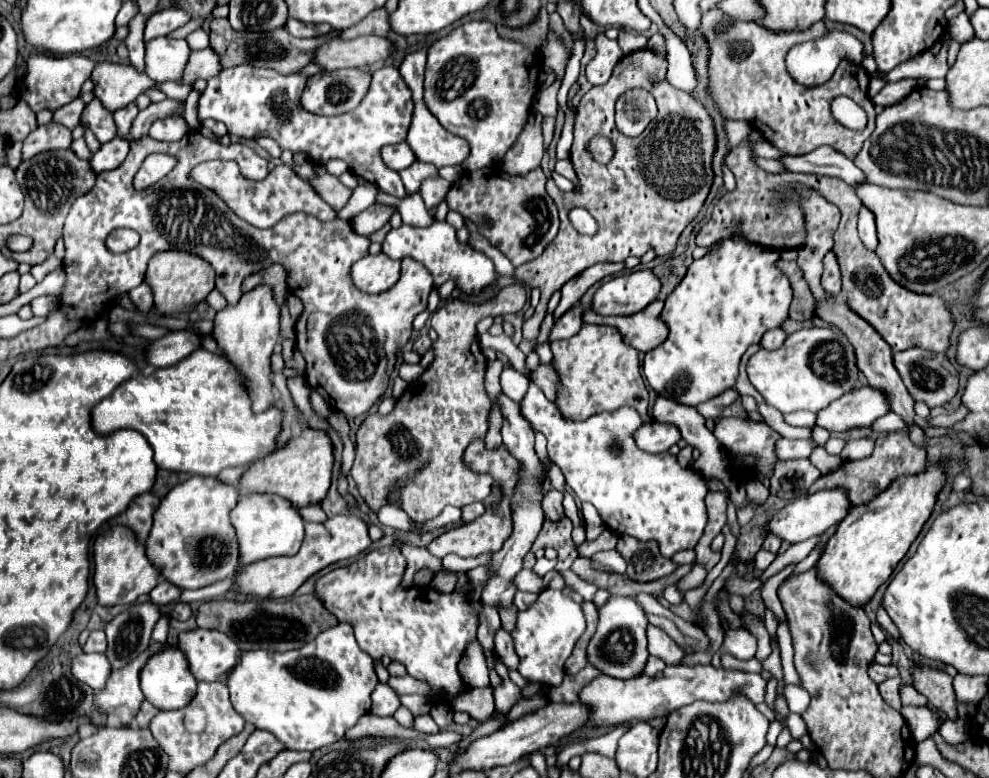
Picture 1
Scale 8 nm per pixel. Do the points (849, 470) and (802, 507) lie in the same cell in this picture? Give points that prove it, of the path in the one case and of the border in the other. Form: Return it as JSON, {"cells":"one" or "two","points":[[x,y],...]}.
{"cells":"two","points":[[808,493],[814,494],[819,490],[826,490],[827,488],[845,487],[852,506]]}

